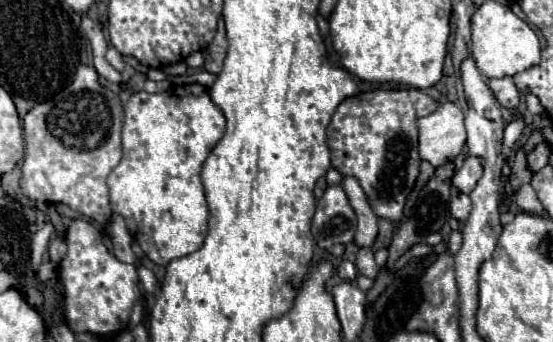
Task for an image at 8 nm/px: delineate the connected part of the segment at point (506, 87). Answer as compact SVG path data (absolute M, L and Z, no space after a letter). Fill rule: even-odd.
M511 77L489 79L487 83L489 83L495 99L497 99L503 107L507 107L507 109L517 109L517 107L519 107L521 97L519 97L519 91L517 91L517 87L515 87L515 83L513 83Z

